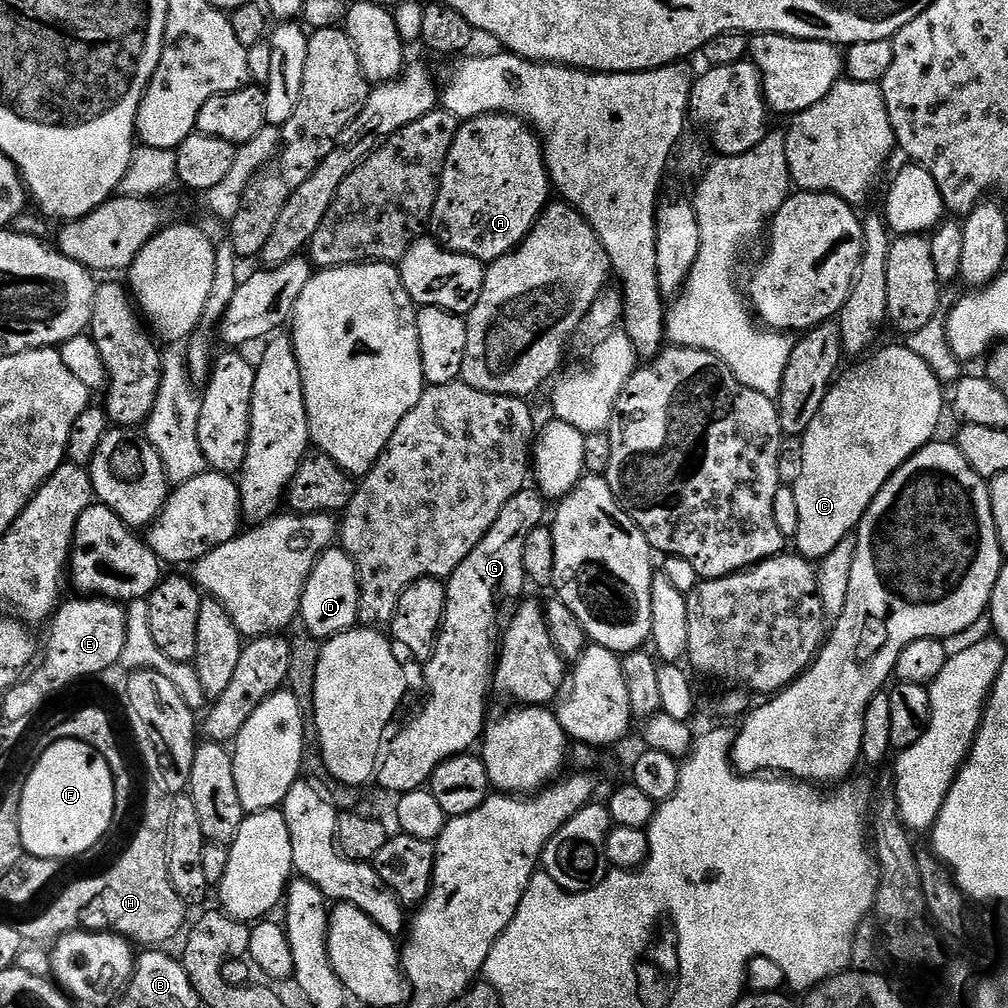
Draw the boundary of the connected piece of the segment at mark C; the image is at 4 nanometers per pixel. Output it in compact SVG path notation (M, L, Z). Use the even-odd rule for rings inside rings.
M903 343L882 348L871 357L872 364L860 364L848 373L845 371L829 387L822 410L818 410L818 418L810 422L810 430L802 437L800 473L794 482L798 504L798 530L794 543L795 551L805 560L819 562L832 550L841 547L847 541L844 539L847 536L849 539L859 528L861 518L882 486L886 486L886 482L915 452L937 439L936 431L940 428L944 408L946 412L945 385L926 361Z

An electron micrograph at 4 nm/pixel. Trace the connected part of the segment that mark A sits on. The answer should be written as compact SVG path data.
M503 114L475 116L473 120L466 120L461 123L458 134L450 146L450 154L446 158L444 173L440 175L440 187L436 190L436 204L432 208L432 224L434 229L436 228L436 233L434 233L435 239L443 244L445 248L449 248L451 252L473 256L473 258L481 262L491 262L502 258L507 252L512 251L513 248L519 248L520 243L528 237L530 230L536 224L536 219L541 216L550 203L548 192L550 193L548 167L544 165L542 145L532 129L524 121L518 119L517 116L506 116Z

